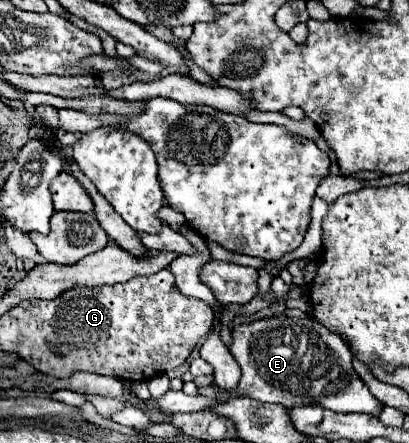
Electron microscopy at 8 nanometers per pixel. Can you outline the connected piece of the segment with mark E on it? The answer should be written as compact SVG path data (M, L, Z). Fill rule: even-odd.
M271 316L271 318L261 318L261 320L239 324L231 330L229 352L241 366L241 380L235 388L241 396L251 396L253 400L281 404L285 408L319 404L333 412L365 412L365 414L375 414L375 416L379 416L381 412L379 400L369 392L369 388L361 382L361 378L357 376L353 368L349 346L337 334L329 332L319 322L313 322L313 318L309 316L307 318Z

